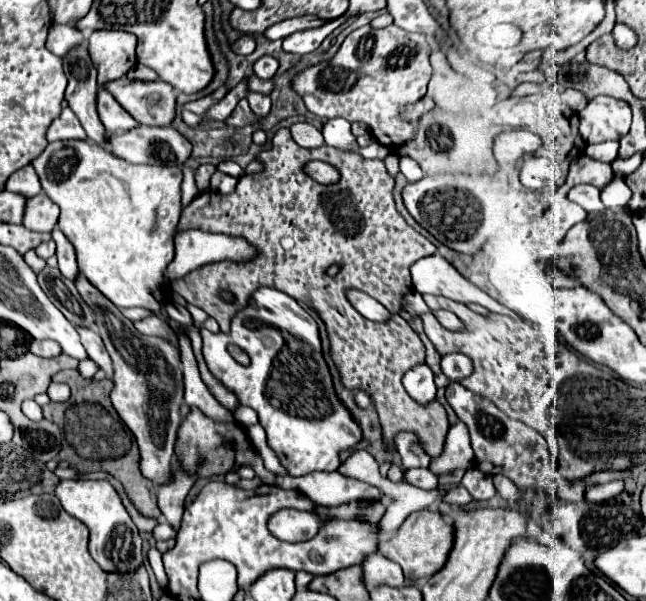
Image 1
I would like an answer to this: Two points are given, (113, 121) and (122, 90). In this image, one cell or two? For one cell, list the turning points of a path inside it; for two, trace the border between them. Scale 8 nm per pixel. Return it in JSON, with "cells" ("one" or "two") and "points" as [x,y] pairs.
{"cells":"two","points":[[101,87],[109,91],[114,96],[114,99],[140,123],[140,126]]}

